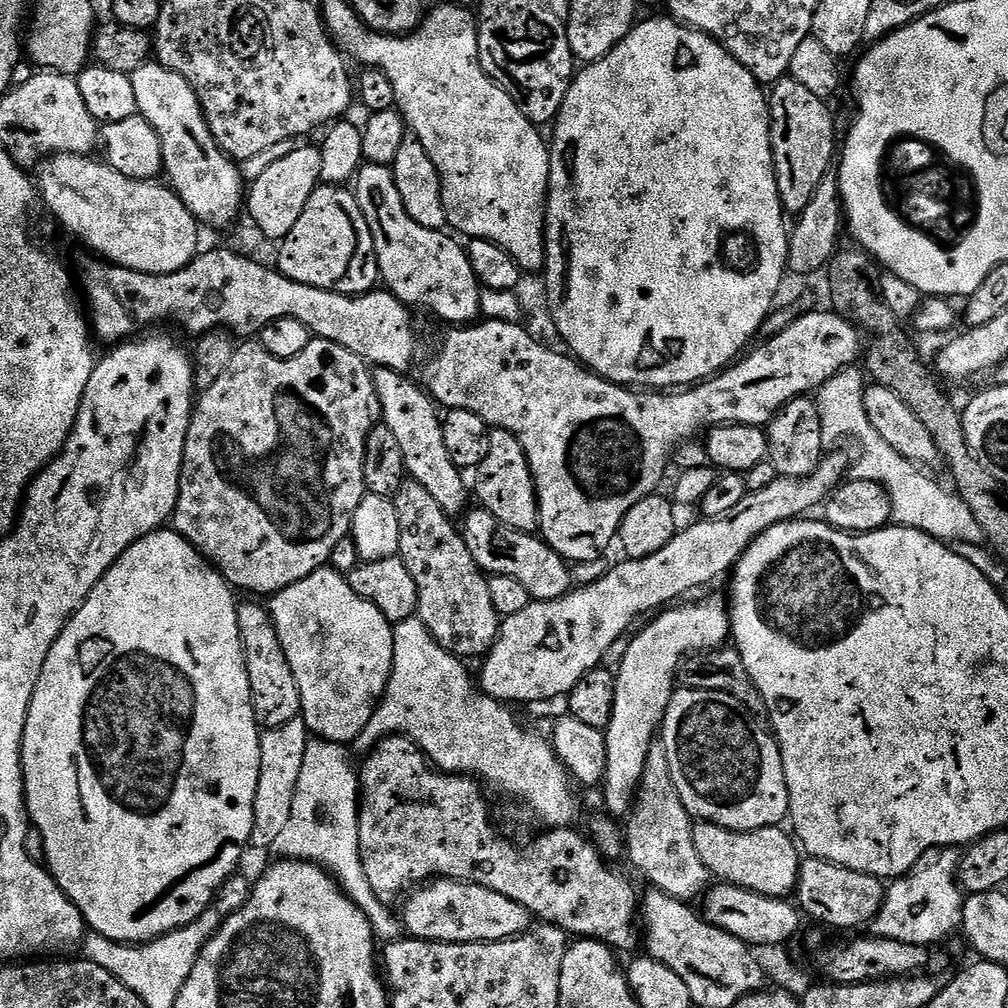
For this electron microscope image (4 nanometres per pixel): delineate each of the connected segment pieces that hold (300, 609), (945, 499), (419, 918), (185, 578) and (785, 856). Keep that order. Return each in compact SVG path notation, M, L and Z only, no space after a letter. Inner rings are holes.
M332 566L319 568L314 574L302 578L297 584L283 588L275 593L266 608L270 613L270 624L274 636L280 639L288 664L296 675L296 684L300 687L300 700L304 703L302 717L308 725L309 733L319 739L348 746L362 734L363 728L375 714L377 705L385 698L388 680L392 676L392 663L396 657L396 634L388 617L383 616L368 600L363 600L347 579L344 580L332 569ZM312 647L320 648L316 652L316 668L312 669L312 660L308 651Z
M853 366L843 370L821 389L820 394L828 402L821 409L823 441L830 445L842 438L858 440L862 457L853 461L851 475L857 480L874 481L887 490L892 503L891 517L897 525L920 529L945 542L956 540L983 545L986 542L985 532L964 500L955 491L918 472L920 470L913 461L898 454L877 432L867 410L865 373L858 369Z
M437 878L419 885L408 895L404 906L404 924L408 927L407 935L418 940L435 940L437 944L482 944L489 940L511 940L513 936L527 932L534 924L533 913L528 908L481 884Z
M157 530L146 534L138 542L134 542L112 563L110 570L94 586L91 594L85 598L77 612L73 612L68 625L60 631L60 636L54 642L50 654L44 663L44 669L36 689L32 695L32 702L28 707L28 727L26 729L26 747L23 749L22 763L24 765L24 794L26 807L31 823L40 827L40 832L45 836L44 852L48 855L46 867L56 878L56 883L67 893L69 897L80 907L84 915L84 923L89 929L97 932L97 937L105 940L114 940L118 944L146 944L150 940L156 940L159 936L165 936L171 932L177 932L190 922L197 920L208 908L213 907L216 894L220 887L230 879L237 871L240 859L244 856L244 847L251 845L251 832L255 828L255 810L257 808L257 796L261 790L261 768L264 762L263 746L261 744L262 729L256 725L256 713L258 708L253 703L251 680L248 677L246 651L239 632L239 614L237 612L238 599L233 585L229 583L223 572L217 570L199 552L187 538L181 536L175 530Z
M700 822L693 829L693 840L699 857L713 877L764 896L786 898L799 884L802 854L795 839L782 829L772 825L757 831L734 832Z

